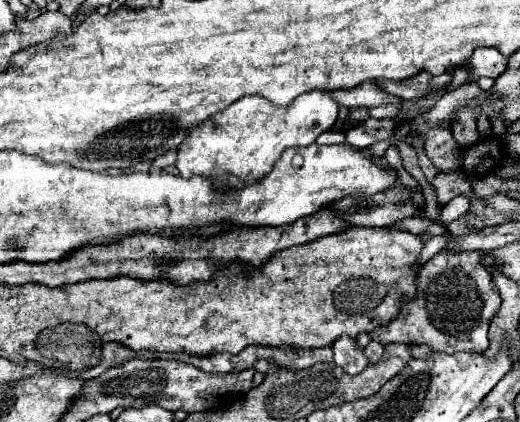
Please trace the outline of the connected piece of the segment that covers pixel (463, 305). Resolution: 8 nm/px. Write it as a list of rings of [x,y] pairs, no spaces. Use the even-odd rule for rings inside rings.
[[[440,250],[434,258],[430,258],[420,274],[418,274],[418,290],[416,290],[416,300],[406,302],[402,306],[402,312],[398,318],[394,318],[386,326],[378,326],[376,330],[370,332],[370,338],[388,346],[392,342],[402,342],[402,344],[428,344],[430,348],[446,354],[456,354],[456,352],[484,352],[490,346],[488,340],[488,326],[490,318],[500,306],[500,296],[492,286],[492,278],[486,272],[486,268],[480,264],[480,252],[454,252],[454,250]]]

